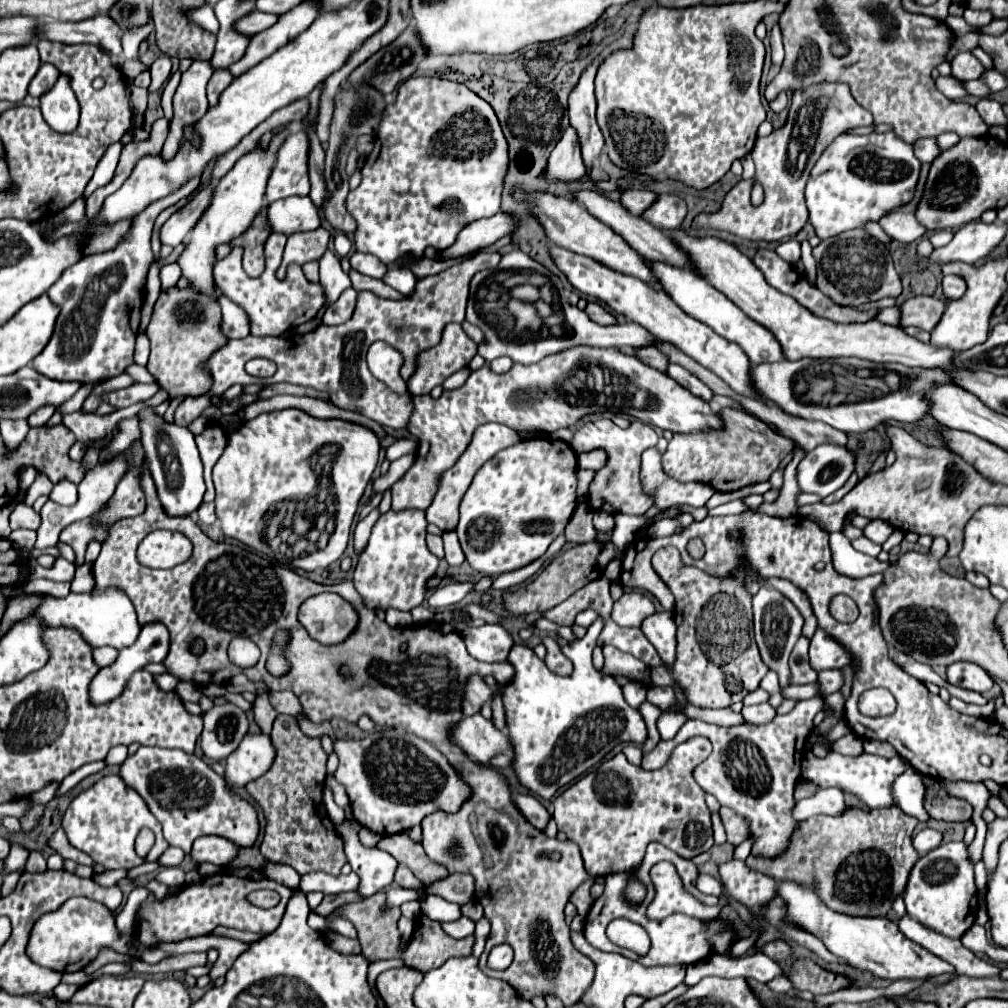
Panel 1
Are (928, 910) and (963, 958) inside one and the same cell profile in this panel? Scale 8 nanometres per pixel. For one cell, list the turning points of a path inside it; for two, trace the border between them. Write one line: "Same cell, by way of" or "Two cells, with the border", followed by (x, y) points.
Two cells, with the border (907, 915), (914, 917), (914, 920), (918, 920), (926, 928), (942, 933), (942, 936), (946, 936), (946, 938), (961, 940)

